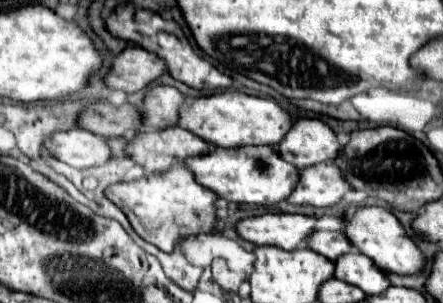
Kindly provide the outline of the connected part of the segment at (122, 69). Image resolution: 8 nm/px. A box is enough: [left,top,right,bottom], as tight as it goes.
[103,44,165,94]

